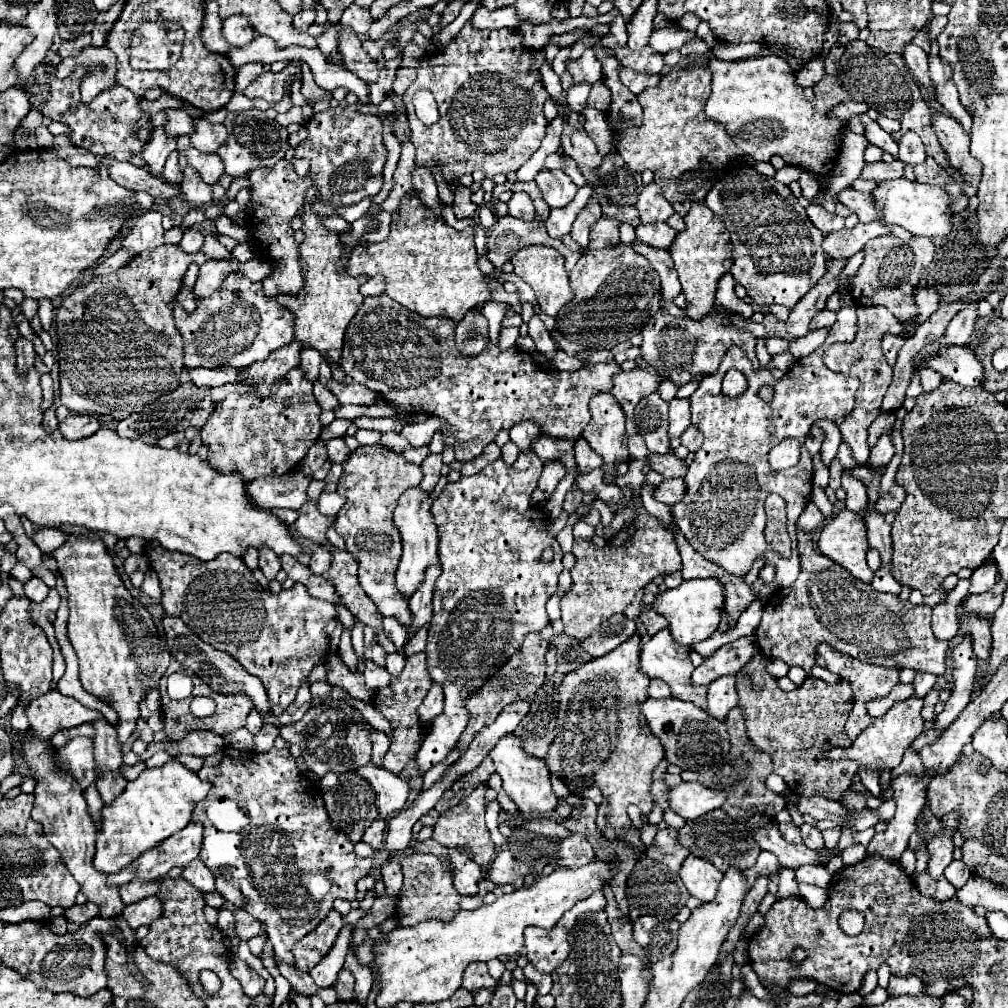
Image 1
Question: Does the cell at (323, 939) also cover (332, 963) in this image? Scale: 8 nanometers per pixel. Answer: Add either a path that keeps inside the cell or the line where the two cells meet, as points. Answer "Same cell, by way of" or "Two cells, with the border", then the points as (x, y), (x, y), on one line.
Two cells, with the border (309, 972), (310, 969), (313, 969), (322, 960), (322, 957), (326, 956), (326, 953), (330, 952), (343, 922)

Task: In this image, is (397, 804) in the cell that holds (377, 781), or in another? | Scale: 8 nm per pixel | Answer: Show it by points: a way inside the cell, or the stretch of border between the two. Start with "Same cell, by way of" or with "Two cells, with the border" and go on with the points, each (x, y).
Same cell, by way of (379, 782)

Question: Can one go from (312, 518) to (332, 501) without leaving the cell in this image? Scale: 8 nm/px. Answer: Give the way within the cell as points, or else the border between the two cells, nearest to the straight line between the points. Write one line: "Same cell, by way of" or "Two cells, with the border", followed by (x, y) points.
Two cells, with the border (317, 502), (318, 509), (326, 517), (330, 516), (335, 518)

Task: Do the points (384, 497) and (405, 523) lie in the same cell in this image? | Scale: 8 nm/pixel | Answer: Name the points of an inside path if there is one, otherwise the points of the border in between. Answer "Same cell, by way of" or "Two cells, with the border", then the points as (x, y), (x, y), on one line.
Two cells, with the border (402, 551), (400, 532), (394, 525), (393, 512), (395, 506), (397, 506), (397, 500), (402, 496), (402, 493), (405, 493), (406, 489), (412, 487)

